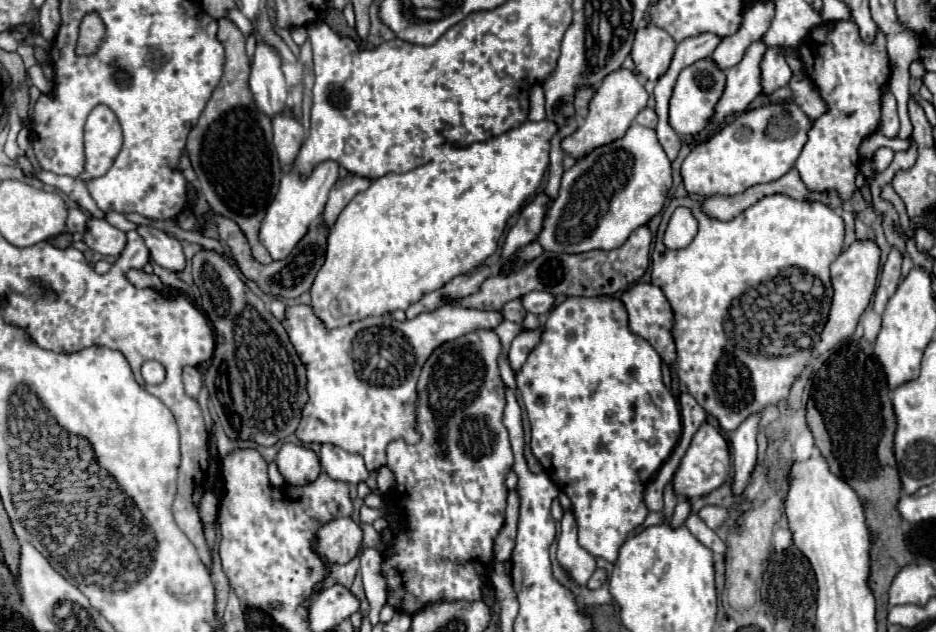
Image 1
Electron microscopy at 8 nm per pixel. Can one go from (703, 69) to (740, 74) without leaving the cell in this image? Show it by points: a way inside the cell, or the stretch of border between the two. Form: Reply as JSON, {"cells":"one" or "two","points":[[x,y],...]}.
{"cells":"two","points":[[709,124],[710,118],[714,115],[714,108],[716,107],[718,100],[720,100],[722,94],[724,93],[724,88],[726,85],[725,71]]}

